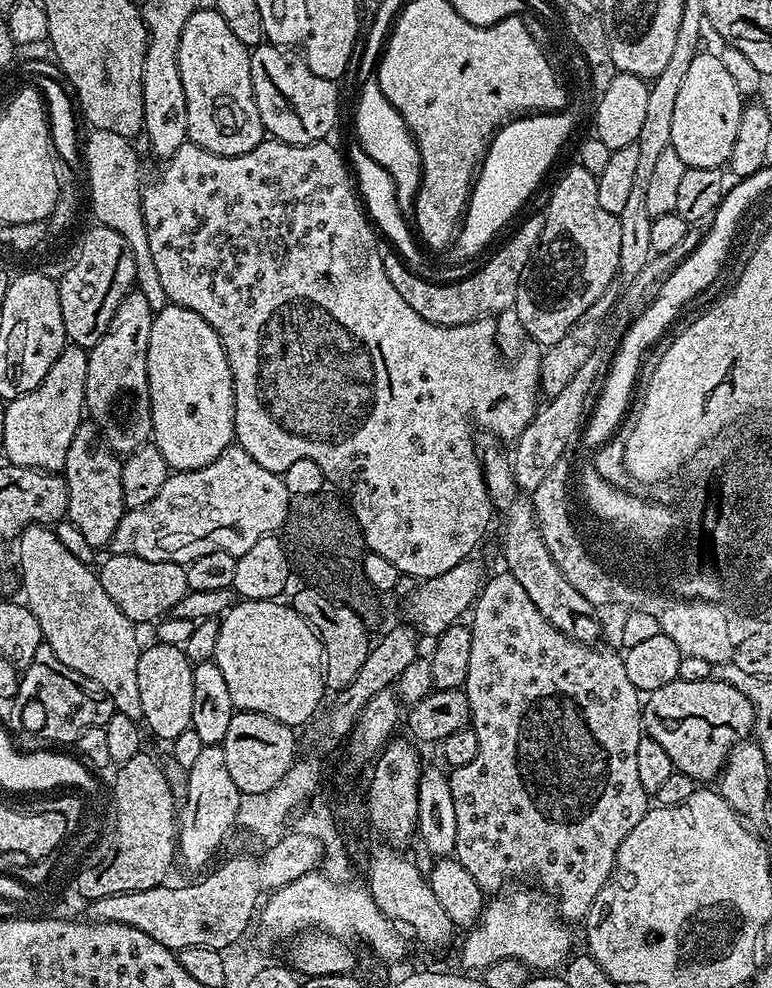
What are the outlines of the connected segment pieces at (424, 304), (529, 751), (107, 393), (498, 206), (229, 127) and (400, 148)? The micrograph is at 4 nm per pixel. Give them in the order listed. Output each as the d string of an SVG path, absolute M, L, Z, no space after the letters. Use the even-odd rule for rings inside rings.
M543 215L530 217L481 268L477 267L468 277L451 283L433 282L415 276L416 272L397 255L388 242L380 244L380 257L382 266L386 266L386 278L394 282L394 290L398 290L398 295L404 299L406 306L410 306L410 310L414 310L414 314L422 314L426 322L434 322L438 326L462 326L466 322L499 317L499 312L507 308L509 311L515 305L518 282L532 258L532 251L540 242L543 229Z
M500 570L497 576L489 575L487 579L485 579L480 589L480 594L476 597L475 605L471 609L470 617L471 616L470 670L466 670L466 682L464 683L463 689L466 698L470 702L470 710L472 711L470 727L474 730L474 734L478 738L478 754L474 754L474 762L466 762L466 766L451 769L448 778L450 782L450 795L454 798L454 815L458 822L458 842L456 843L456 851L454 853L455 860L470 872L471 877L474 878L474 881L485 894L499 893L501 889L505 887L503 884L506 883L507 880L516 880L519 876L533 876L533 878L537 880L534 880L535 883L539 885L547 895L552 897L561 917L563 917L565 921L583 921L598 898L598 890L602 890L602 886L606 886L606 882L612 877L613 870L616 869L616 855L622 846L622 842L626 838L626 834L630 834L630 830L634 830L634 826L638 826L638 822L642 822L642 818L647 814L650 807L650 793L642 790L642 781L638 779L638 742L642 735L642 694L634 686L634 682L630 682L630 677L626 674L624 657L619 651L616 653L612 648L600 648L601 646L580 644L577 640L566 638L566 634L562 634L554 626L550 626L550 622L546 622L546 618L542 618L542 614L538 614L538 606L534 606L534 602L530 602L530 594L526 594L526 590L522 590L522 585L518 582L518 578L514 578L506 570Z
M133 290L118 302L106 334L88 349L84 403L91 423L97 424L104 440L117 454L138 450L152 439L152 407L148 381L148 347L154 313L146 295Z
M561 110L551 114L528 114L523 118L517 118L510 124L504 125L492 139L492 145L488 153L484 155L484 163L478 169L478 175L472 185L472 195L468 197L468 207L465 211L463 221L457 231L456 239L450 245L452 252L451 263L462 265L471 261L471 256L476 256L496 235L500 227L527 202L532 196L532 191L540 184L540 179L548 172L548 167L556 160L560 147L568 140L572 127L576 124L576 116L569 110Z
M197 7L190 18L186 18L186 26L182 26L182 42L178 42L178 70L182 74L182 90L186 90L186 118L191 143L219 156L237 156L254 150L254 146L265 140L264 123L258 114L254 86L250 82L249 49L234 38L230 26L226 26L226 18L222 18L215 7Z
M377 77L367 78L361 85L354 116L359 147L390 173L401 213L413 215L417 190L420 188L421 160L412 132L402 116L394 110L393 104L382 94Z

